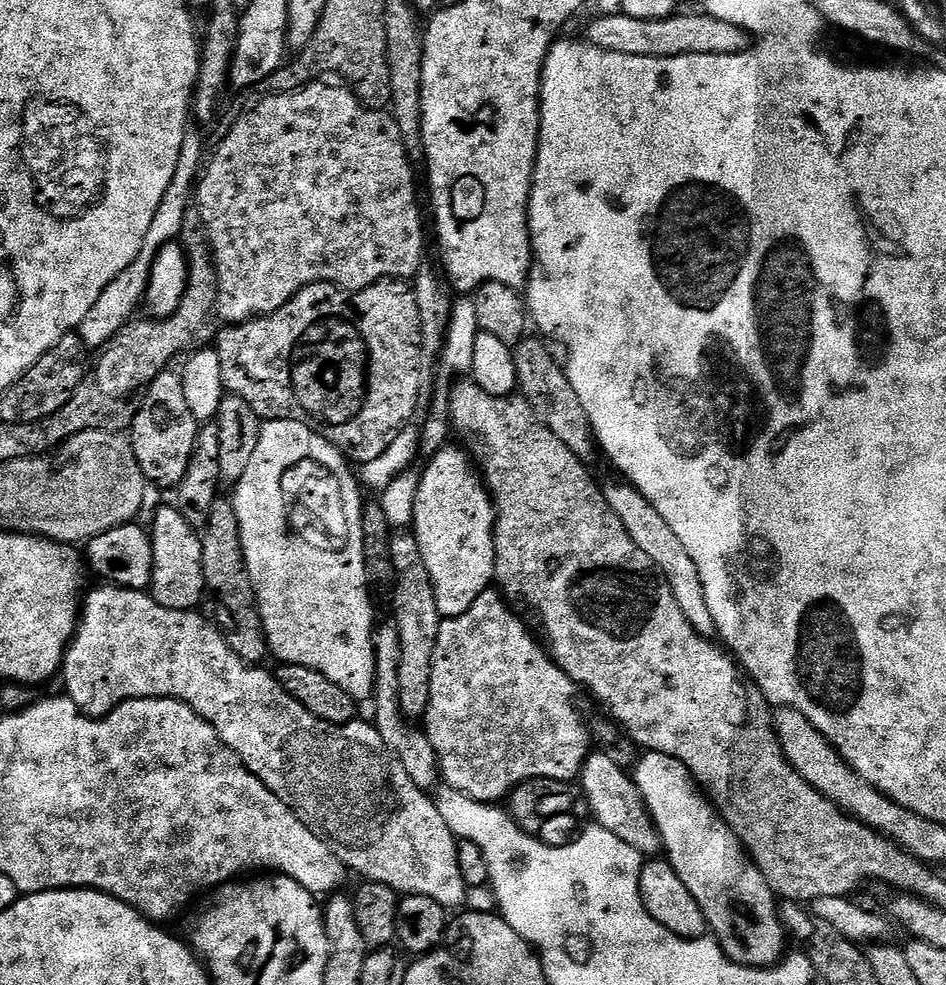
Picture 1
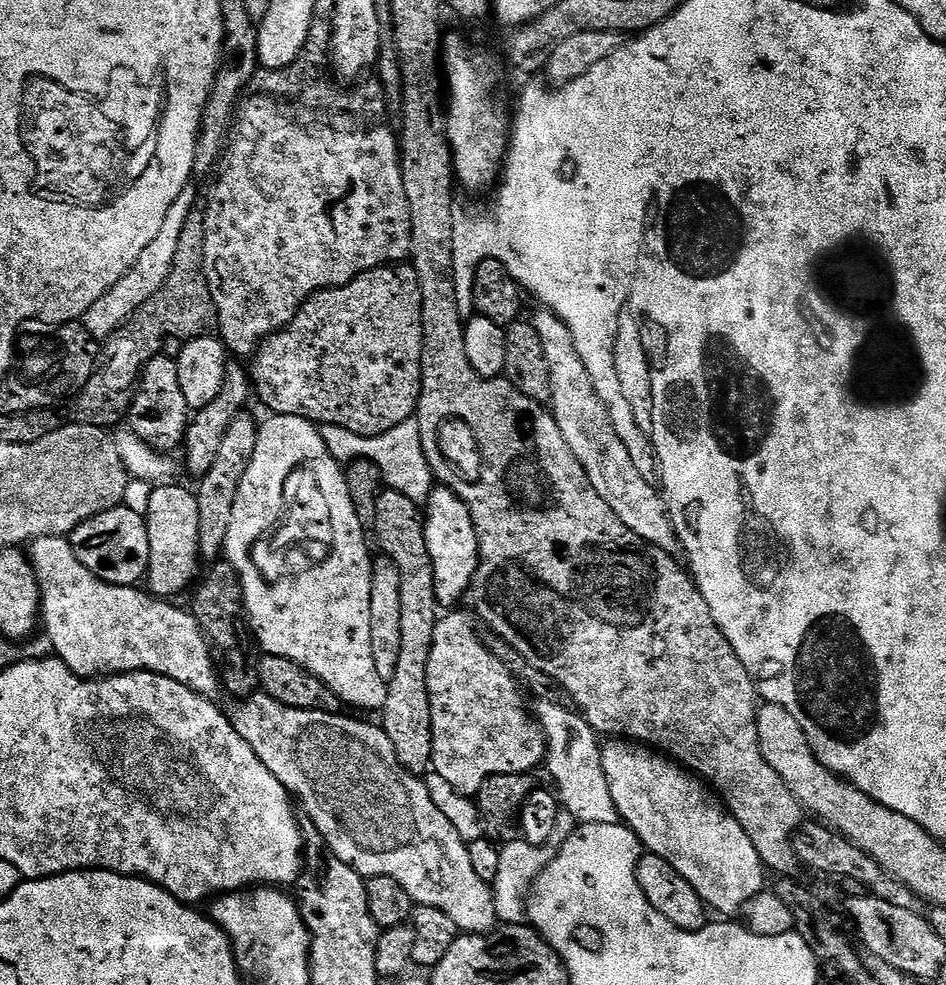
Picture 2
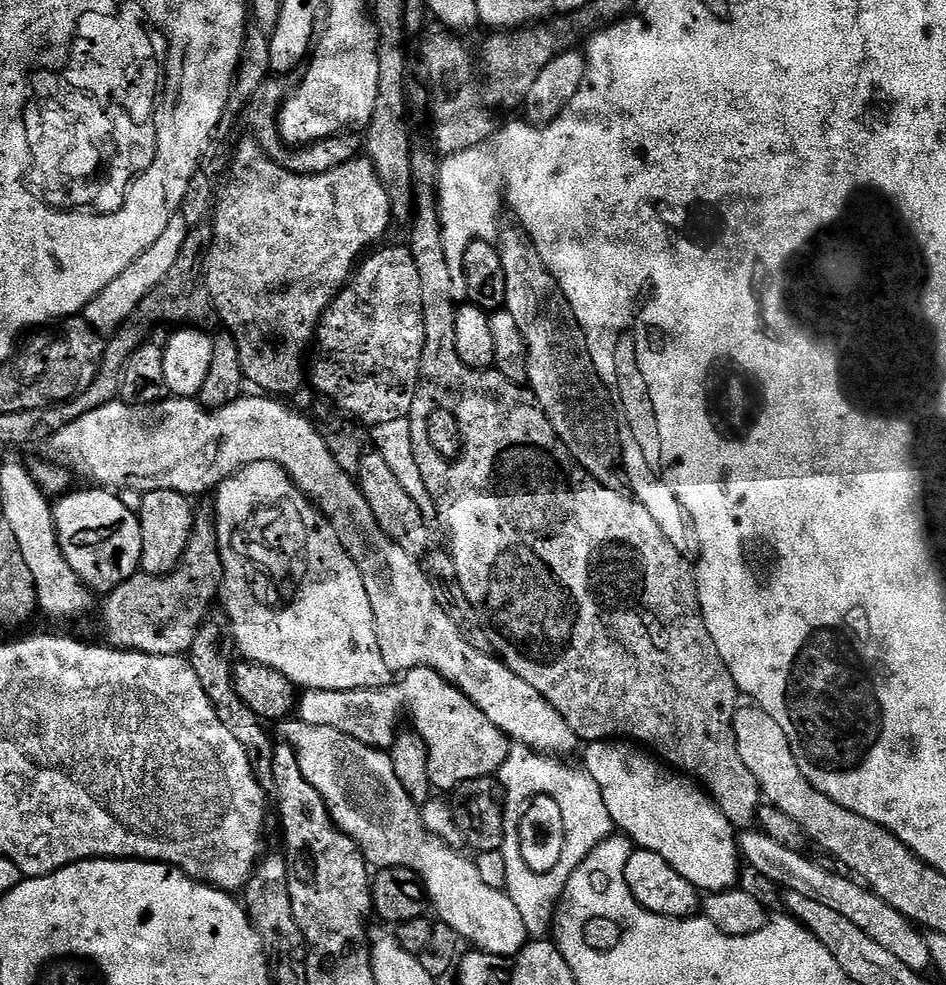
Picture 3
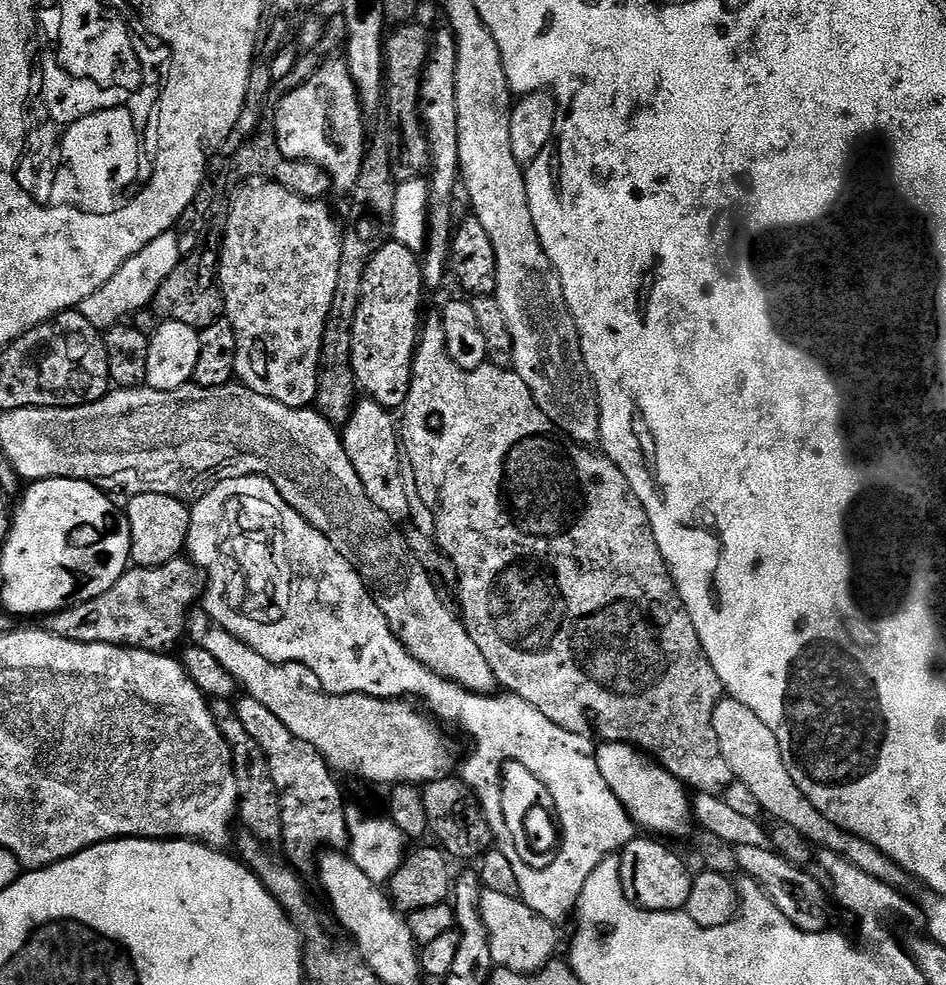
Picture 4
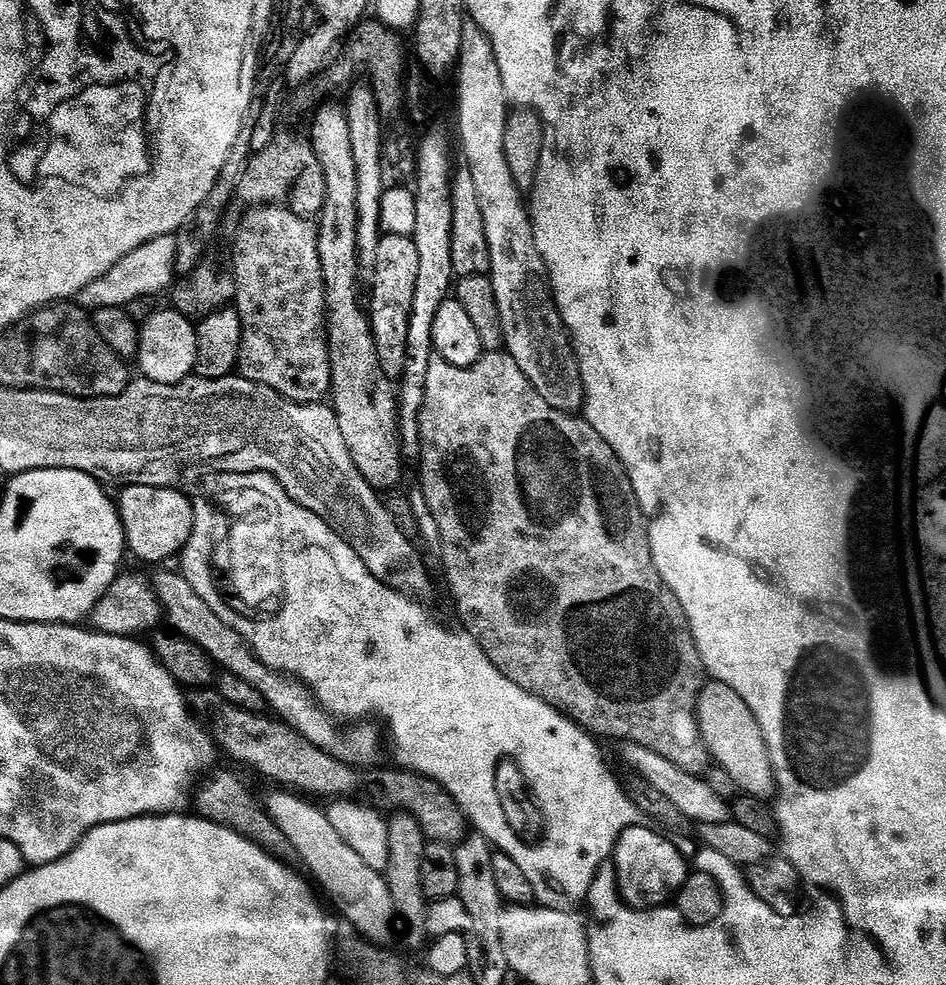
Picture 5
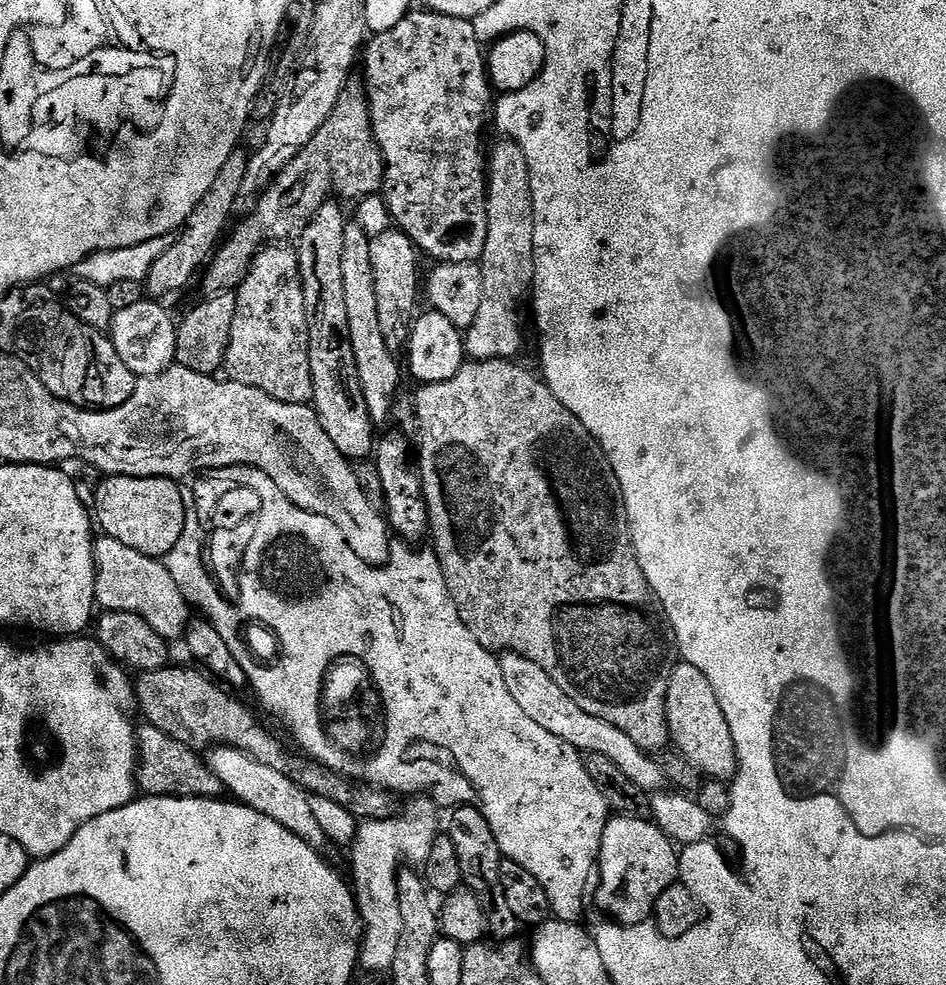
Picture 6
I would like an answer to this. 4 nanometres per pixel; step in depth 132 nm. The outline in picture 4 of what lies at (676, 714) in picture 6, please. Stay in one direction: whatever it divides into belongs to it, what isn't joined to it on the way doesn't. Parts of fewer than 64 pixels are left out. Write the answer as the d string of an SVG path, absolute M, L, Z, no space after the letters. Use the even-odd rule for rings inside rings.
M721 698L716 701L716 709L712 714L714 734L718 734L718 746L722 750L722 758L730 766L733 777L744 784L758 798L761 809L772 815L773 821L781 820L786 826L794 826L798 834L811 840L813 845L820 846L837 856L843 856L858 870L866 870L874 878L884 884L900 886L906 880L904 869L891 860L886 853L878 850L869 840L854 836L838 827L832 820L826 819L818 809L794 786L794 778L790 778L790 770L786 770L786 762L782 762L782 750L778 750L778 738L770 734L770 726L754 714L742 702L731 698Z

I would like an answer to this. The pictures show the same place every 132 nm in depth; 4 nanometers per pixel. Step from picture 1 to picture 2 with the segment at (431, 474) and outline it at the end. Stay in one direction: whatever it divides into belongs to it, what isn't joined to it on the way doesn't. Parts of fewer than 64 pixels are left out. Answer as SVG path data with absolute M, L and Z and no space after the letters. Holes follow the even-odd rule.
M433 487L426 501L424 533L426 550L430 550L430 562L434 562L434 588L440 607L444 610L455 609L459 605L456 603L469 595L472 579L480 565L476 527L462 498L446 487Z

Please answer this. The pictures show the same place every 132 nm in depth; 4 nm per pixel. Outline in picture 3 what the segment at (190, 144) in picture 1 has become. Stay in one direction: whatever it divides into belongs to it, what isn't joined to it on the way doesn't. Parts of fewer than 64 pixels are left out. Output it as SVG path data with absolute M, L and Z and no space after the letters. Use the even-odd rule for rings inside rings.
M178 214L170 218L170 226L162 230L158 242L154 242L154 246L150 246L150 250L143 252L133 264L126 266L126 270L122 270L122 274L118 274L118 278L114 278L114 282L106 286L106 290L98 293L84 307L82 316L88 321L88 325L101 334L111 334L118 331L123 324L129 323L135 317L141 302L164 281L170 270L174 270L174 262L185 255L184 243L187 242L188 235L190 229L184 216Z

